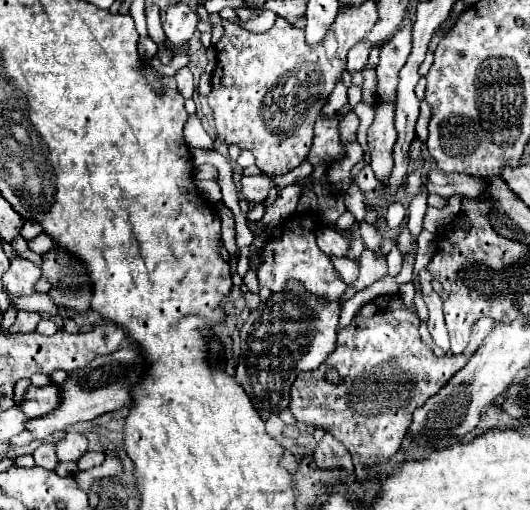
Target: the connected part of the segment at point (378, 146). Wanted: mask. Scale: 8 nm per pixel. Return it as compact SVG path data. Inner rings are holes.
M378 104L376 118L368 130L368 150L370 150L370 166L376 174L376 180L386 186L390 174L394 170L392 146L396 142L394 128L394 104Z

